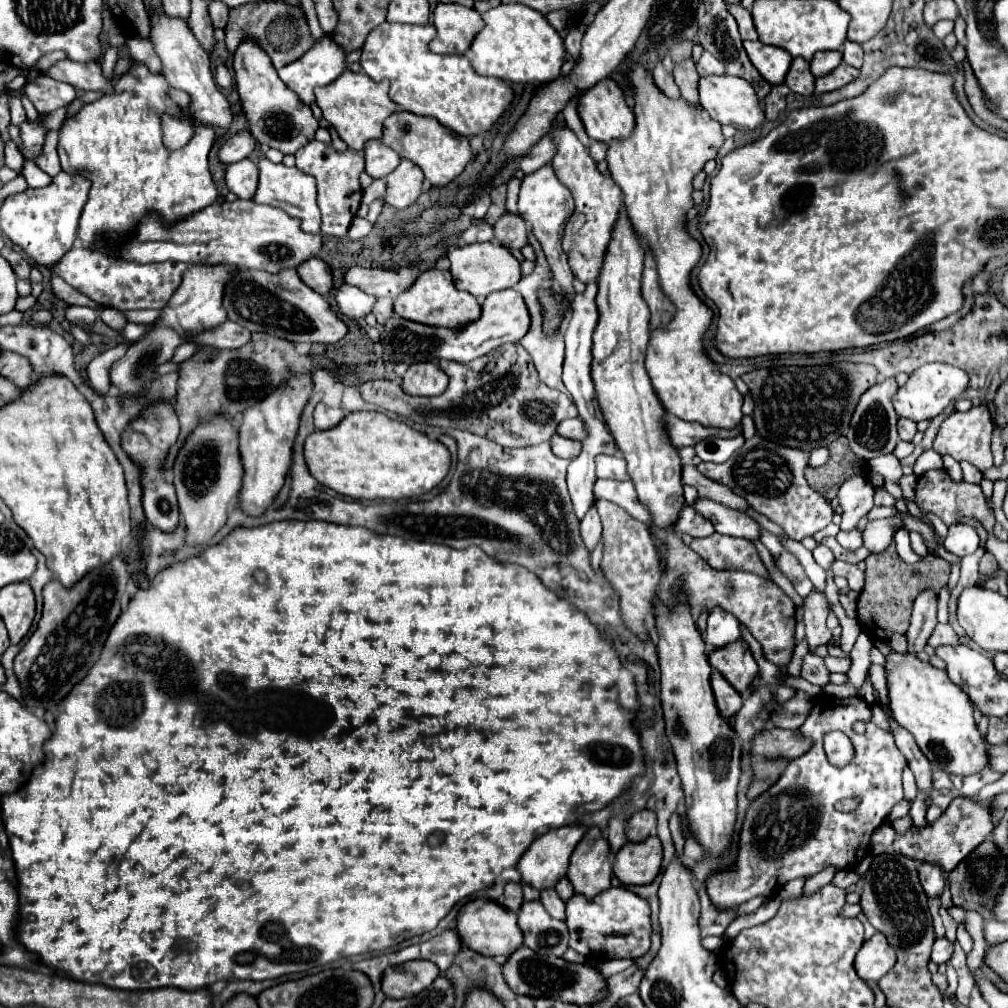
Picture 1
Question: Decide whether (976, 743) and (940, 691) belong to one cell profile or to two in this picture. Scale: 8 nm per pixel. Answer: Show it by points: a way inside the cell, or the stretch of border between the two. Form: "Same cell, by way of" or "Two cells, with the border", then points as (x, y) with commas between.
Same cell, by way of (963, 716)

